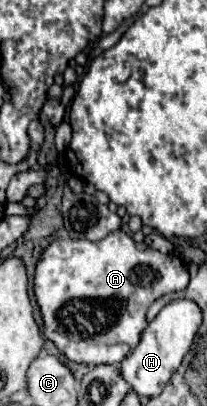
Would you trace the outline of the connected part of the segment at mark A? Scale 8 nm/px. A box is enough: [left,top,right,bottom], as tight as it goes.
[33,229,189,367]

